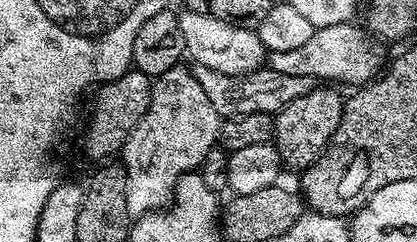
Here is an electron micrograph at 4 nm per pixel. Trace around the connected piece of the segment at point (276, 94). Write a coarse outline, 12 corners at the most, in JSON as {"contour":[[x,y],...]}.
{"contour":[[261,68],[194,73],[224,118],[275,115],[312,78]]}

